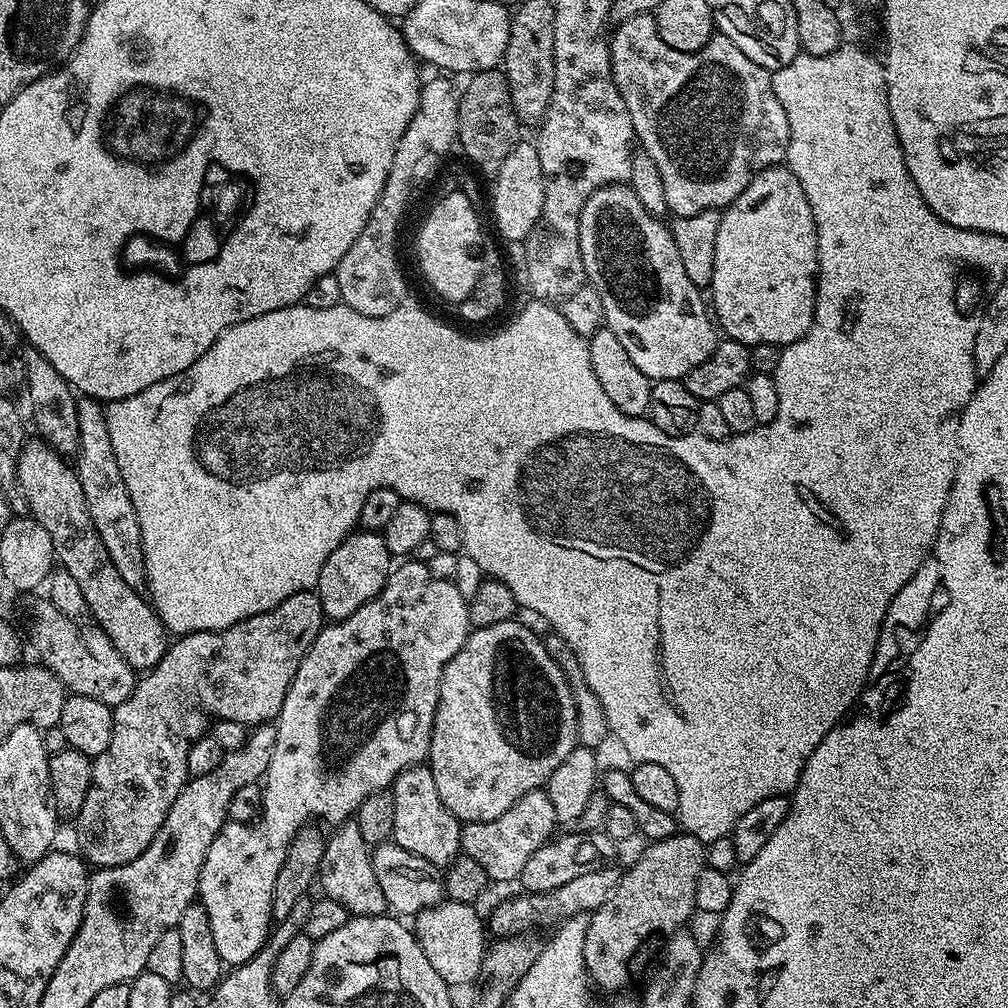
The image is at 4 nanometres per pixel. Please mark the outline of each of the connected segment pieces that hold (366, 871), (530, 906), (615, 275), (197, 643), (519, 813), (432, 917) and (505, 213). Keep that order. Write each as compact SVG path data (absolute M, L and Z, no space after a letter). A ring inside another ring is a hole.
M355 819L344 821L335 829L333 836L327 837L318 888L323 895L334 902L342 902L352 916L383 916L389 911L386 894L382 894L382 886L378 886L378 878L374 878L374 866L370 846L362 838L362 830L358 830Z
M609 866L602 870L594 870L590 874L581 874L579 878L574 878L571 882L566 882L563 886L558 886L558 890L549 892L533 892L531 894L520 894L517 900L508 900L505 904L500 904L492 912L492 924L490 920L490 932L493 937L503 938L511 936L517 930L524 930L527 924L541 924L547 930L555 929L557 926L569 920L571 916L582 916L596 911L606 898L618 886L622 872L616 866Z
M627 183L603 184L600 188L596 188L594 194L590 194L590 198L586 198L586 206L582 206L582 214L578 222L578 242L582 246L582 266L586 266L586 274L602 302L604 324L614 334L614 338L618 338L618 342L622 342L622 346L626 346L626 354L630 354L634 366L638 366L638 370L642 370L642 374L646 374L648 379L653 382L657 380L683 381L684 376L690 374L690 370L694 370L694 366L706 362L706 358L710 358L710 354L714 354L718 343L718 328L710 315L709 305L706 303L705 297L704 300L700 297L703 296L701 289L696 288L694 282L690 282L686 270L682 267L682 257L678 254L678 246L674 246L671 227L664 223L663 219L649 214L646 206L642 206L642 202L638 202L638 194L634 194L634 190Z
M315 591L295 592L290 594L290 598L286 598L286 602L278 602L278 606L274 606L274 610L266 610L262 614L254 614L226 630L191 632L188 636L173 639L169 643L168 653L151 670L145 671L137 679L136 689L132 691L130 698L126 698L126 702L122 702L117 708L112 710L114 734L110 734L110 746L106 746L106 750L102 750L102 754L98 754L92 760L90 790L86 794L86 802L82 802L82 810L77 814L74 821L76 840L80 843L81 850L79 849L79 851L82 853L83 859L96 868L109 868L110 866L122 866L126 862L138 858L138 854L142 854L142 850L146 850L146 846L150 846L154 834L158 834L158 830L162 826L170 806L174 806L174 798L178 798L178 794L182 794L184 785L190 779L186 770L186 758L190 754L190 746L194 746L194 742L198 737L205 735L206 729L210 724L208 716L212 716L211 718L216 720L238 722L245 726L255 726L275 721L282 710L282 702L290 690L290 682L294 682L294 674L298 674L298 666L302 666L306 654L312 648L314 638L318 638L318 634L325 623L326 617L322 610L322 602Z
M535 788L530 790L530 794L518 798L518 802L514 802L506 814L498 814L498 818L490 822L465 823L460 829L460 850L463 855L474 858L482 870L486 870L489 881L515 881L522 874L522 866L526 866L530 854L534 854L534 850L538 850L538 846L547 840L553 839L557 832L554 806L547 791Z
M445 898L439 904L423 908L414 917L416 941L422 946L422 954L426 954L430 966L438 970L438 978L442 978L449 986L475 985L479 981L486 951L486 924L480 921L476 910L473 905Z
M521 142L506 154L506 162L496 172L496 185L492 188L492 216L496 219L496 228L504 240L527 240L530 230L538 222L542 214L542 198L544 197L544 175L542 162L538 162L538 150L535 143Z

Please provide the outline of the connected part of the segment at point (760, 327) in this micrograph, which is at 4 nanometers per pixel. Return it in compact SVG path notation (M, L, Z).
M777 166L774 168L767 168L762 170L750 182L750 186L746 186L746 190L742 190L742 194L738 194L738 198L734 198L734 202L723 209L720 225L718 226L718 246L714 246L714 278L710 285L710 293L712 292L712 300L710 296L710 304L714 309L714 320L722 329L723 335L729 340L737 340L746 345L753 344L779 344L781 346L786 344L793 344L795 340L803 340L807 332L812 331L812 319L816 313L816 277L820 266L820 255L818 254L818 242L816 241L816 223L814 222L814 214L812 213L812 204L806 202L806 194L802 194L802 182L798 182L798 178L794 178L794 174L786 166Z

